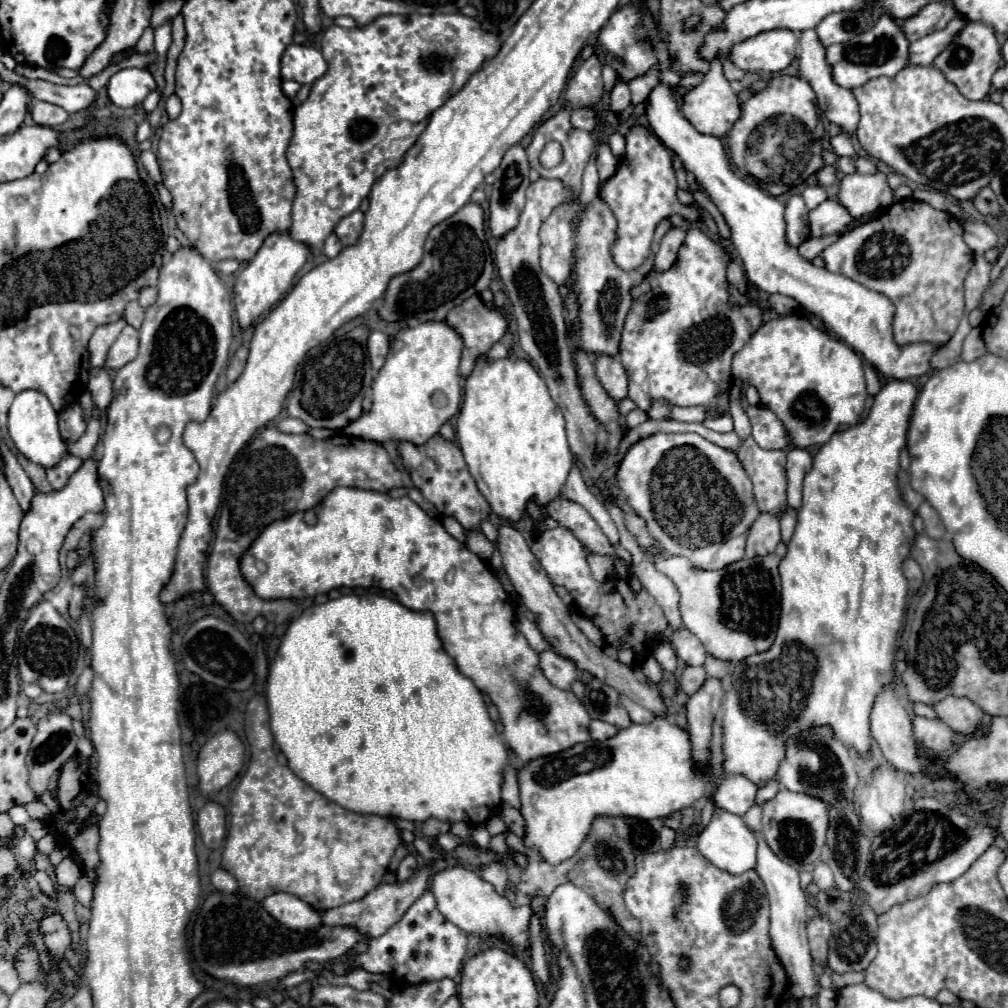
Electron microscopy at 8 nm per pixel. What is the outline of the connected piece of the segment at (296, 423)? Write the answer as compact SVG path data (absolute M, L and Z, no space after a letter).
M284 418L284 420L278 420L276 422L276 428L282 430L282 432L288 432L288 434L304 434L308 430L308 426L296 418Z

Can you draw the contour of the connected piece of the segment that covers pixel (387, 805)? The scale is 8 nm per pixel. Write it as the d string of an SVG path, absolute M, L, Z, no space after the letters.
M344 594L336 600L328 600L324 604L314 604L306 608L290 622L278 648L278 654L270 664L266 700L274 740L280 746L282 754L288 758L288 766L292 768L292 772L296 772L296 776L308 782L316 792L324 794L328 800L340 804L346 810L358 814L402 818L410 822L424 822L428 818L436 818L442 822L482 824L490 818L492 808L498 806L502 800L508 746L496 732L496 726L482 700L482 692L474 686L470 678L462 676L456 664L450 660L450 656L444 654L442 640L436 632L436 620L430 612L410 610L402 606L398 600L379 594Z

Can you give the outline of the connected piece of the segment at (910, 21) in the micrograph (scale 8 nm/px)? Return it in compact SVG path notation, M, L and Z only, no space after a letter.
M932 2L928 6L924 6L918 14L906 18L902 22L902 32L906 36L908 42L914 42L922 36L928 36L932 32L944 30L946 24L956 16L956 10L950 2Z

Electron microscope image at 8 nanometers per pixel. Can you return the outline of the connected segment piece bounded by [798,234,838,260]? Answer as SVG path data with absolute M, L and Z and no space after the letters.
M838 234L824 236L824 238L808 238L808 240L804 240L804 242L798 246L798 252L800 252L800 256L804 256L804 260L812 260L812 258L820 256L820 252L822 252L826 246L830 246L836 238L838 238Z

